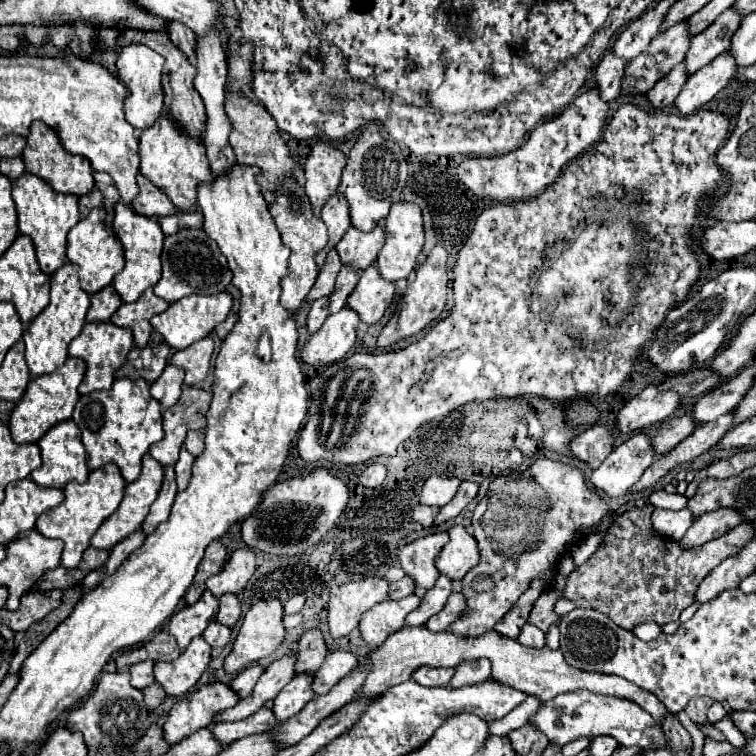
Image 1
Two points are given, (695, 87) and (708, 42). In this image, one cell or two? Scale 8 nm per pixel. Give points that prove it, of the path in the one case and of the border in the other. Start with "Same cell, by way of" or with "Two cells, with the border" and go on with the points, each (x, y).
Two cells, with the border (689, 76), (696, 73), (698, 69), (702, 69), (703, 66), (708, 65), (708, 63), (711, 63), (718, 55), (721, 55), (724, 51), (730, 50)

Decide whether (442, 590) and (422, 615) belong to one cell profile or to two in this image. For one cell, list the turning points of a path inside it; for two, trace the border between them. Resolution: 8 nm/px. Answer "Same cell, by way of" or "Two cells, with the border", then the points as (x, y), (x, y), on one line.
Same cell, by way of (433, 603)

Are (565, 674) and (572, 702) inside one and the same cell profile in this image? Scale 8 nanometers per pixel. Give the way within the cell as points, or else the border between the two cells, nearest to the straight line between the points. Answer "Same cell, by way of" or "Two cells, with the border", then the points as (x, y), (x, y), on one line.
Two cells, with the border (543, 701), (554, 699), (554, 697), (562, 693), (571, 693), (579, 690), (590, 691), (591, 694), (596, 695), (627, 699)

